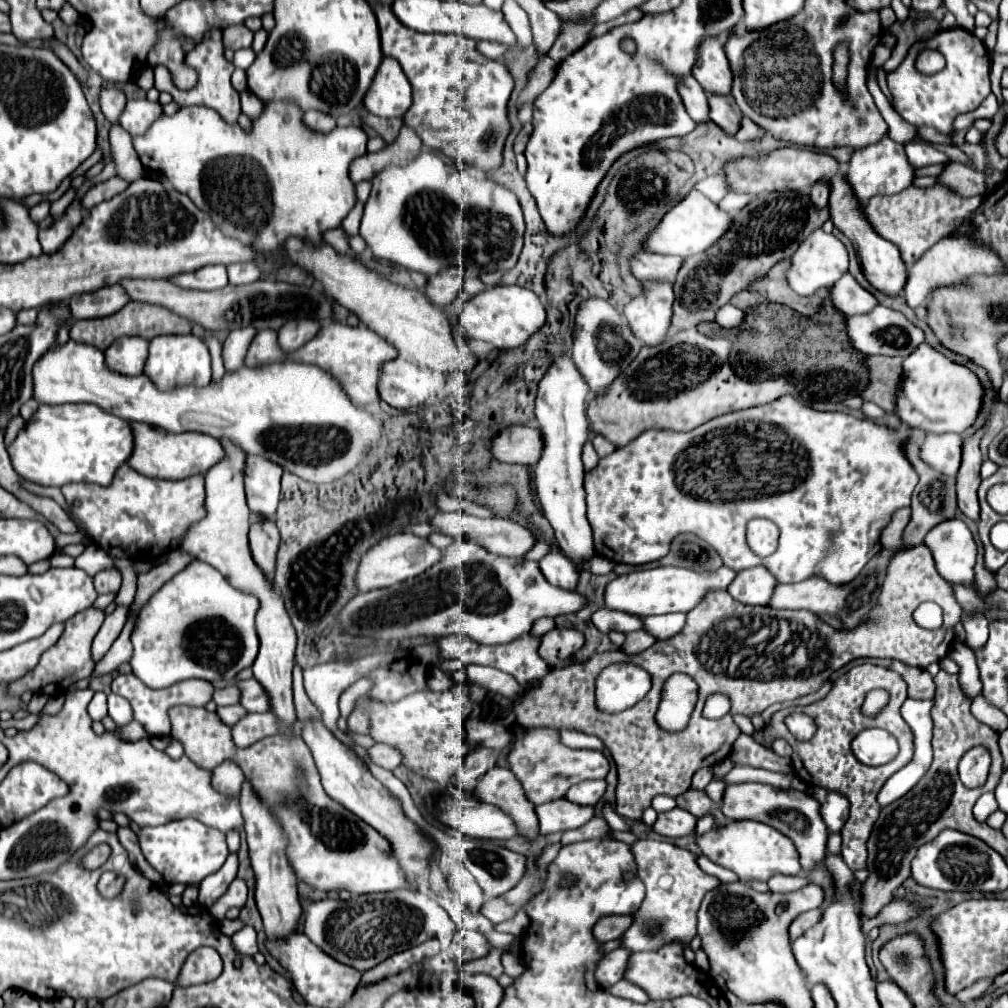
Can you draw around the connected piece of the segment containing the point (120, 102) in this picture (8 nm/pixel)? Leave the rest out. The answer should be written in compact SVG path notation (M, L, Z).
M109 88L109 90L103 90L101 92L101 110L105 114L105 118L113 124L117 122L119 124L119 116L121 116L121 110L125 108L125 94L121 90L115 90L115 88Z

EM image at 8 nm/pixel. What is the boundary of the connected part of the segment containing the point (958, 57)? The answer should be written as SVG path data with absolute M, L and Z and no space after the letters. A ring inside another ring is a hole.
M951 28L939 32L935 38L917 42L909 48L909 54L899 64L897 70L887 74L889 90L895 98L895 108L899 110L899 116L907 120L913 126L933 126L939 132L951 134L953 132L953 120L957 114L973 112L989 94L991 94L991 82L989 82L989 50L983 46L983 42L963 30L963 28ZM921 50L937 50L945 56L947 66L941 72L935 74L923 74L915 68L915 60Z

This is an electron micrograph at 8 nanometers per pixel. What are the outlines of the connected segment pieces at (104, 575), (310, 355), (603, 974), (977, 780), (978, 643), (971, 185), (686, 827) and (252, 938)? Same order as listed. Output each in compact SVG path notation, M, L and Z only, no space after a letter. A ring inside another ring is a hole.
M117 570L99 572L93 578L93 584L95 584L97 594L117 594L121 588L121 574Z
M337 322L325 324L313 340L309 340L305 346L293 352L295 362L315 364L333 378L337 378L337 382L341 382L341 388L349 394L351 402L355 402L357 406L379 400L377 394L379 366L387 360L393 360L395 356L397 350L391 344L387 344L381 336L377 336L373 330L365 326L351 328L347 324L337 324Z
M617 948L601 958L595 970L595 980L599 982L601 988L609 988L615 982L619 982L627 970L627 960L629 960L629 950Z
M975 746L963 754L959 760L959 778L967 788L977 788L985 784L987 766L989 766L989 750L983 746Z
M975 614L975 616L963 618L963 624L965 624L965 632L967 632L965 644L967 644L971 650L979 650L979 648L987 642L989 622L987 622L981 614Z
M951 162L945 172L939 178L941 184L949 186L951 190L955 190L961 196L979 196L987 192L987 184L985 184L985 174L967 166L967 164L959 164L959 162Z
M675 808L669 812L659 814L657 822L653 824L653 830L667 838L679 838L679 836L693 836L695 834L695 822L697 818L689 814L687 810Z
M245 926L243 930L239 930L237 934L233 934L233 944L235 948L241 952L241 954L255 954L259 948L257 948L257 932L253 926Z

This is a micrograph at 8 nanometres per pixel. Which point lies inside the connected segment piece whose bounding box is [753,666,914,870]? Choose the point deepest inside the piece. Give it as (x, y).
(828, 760)

